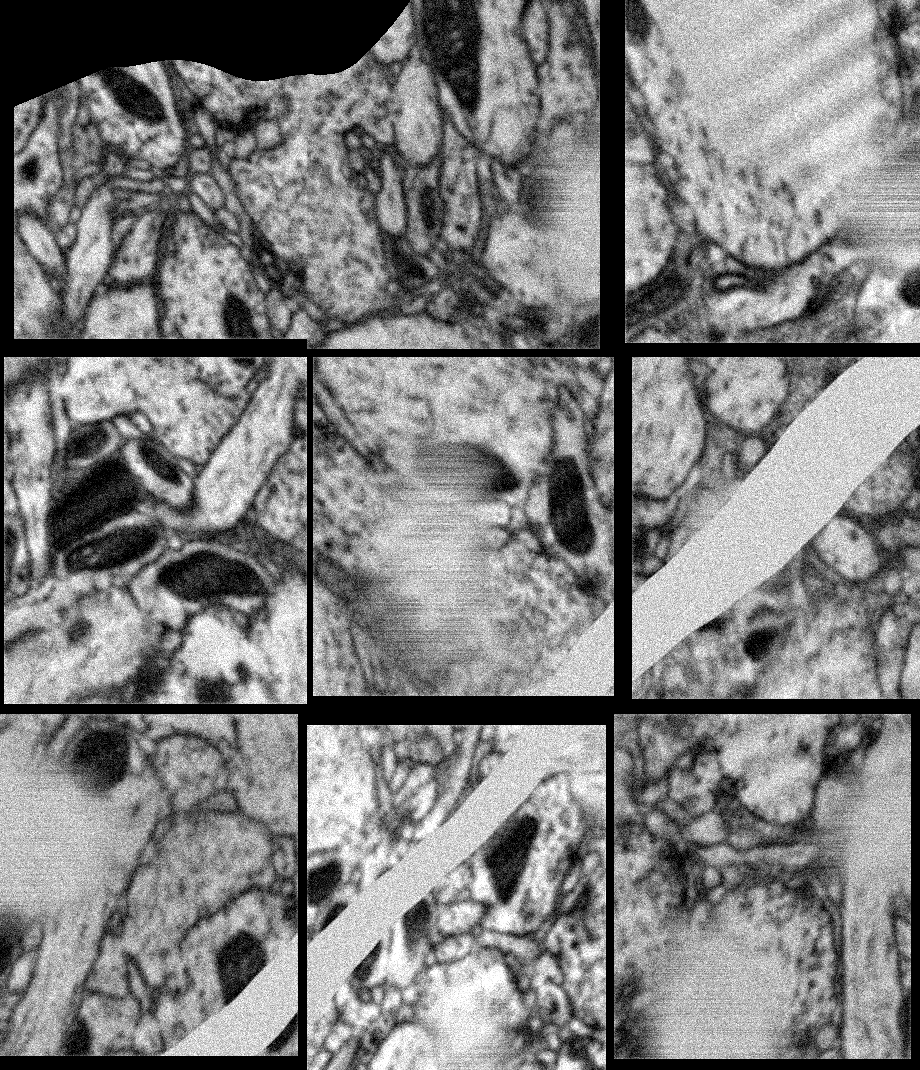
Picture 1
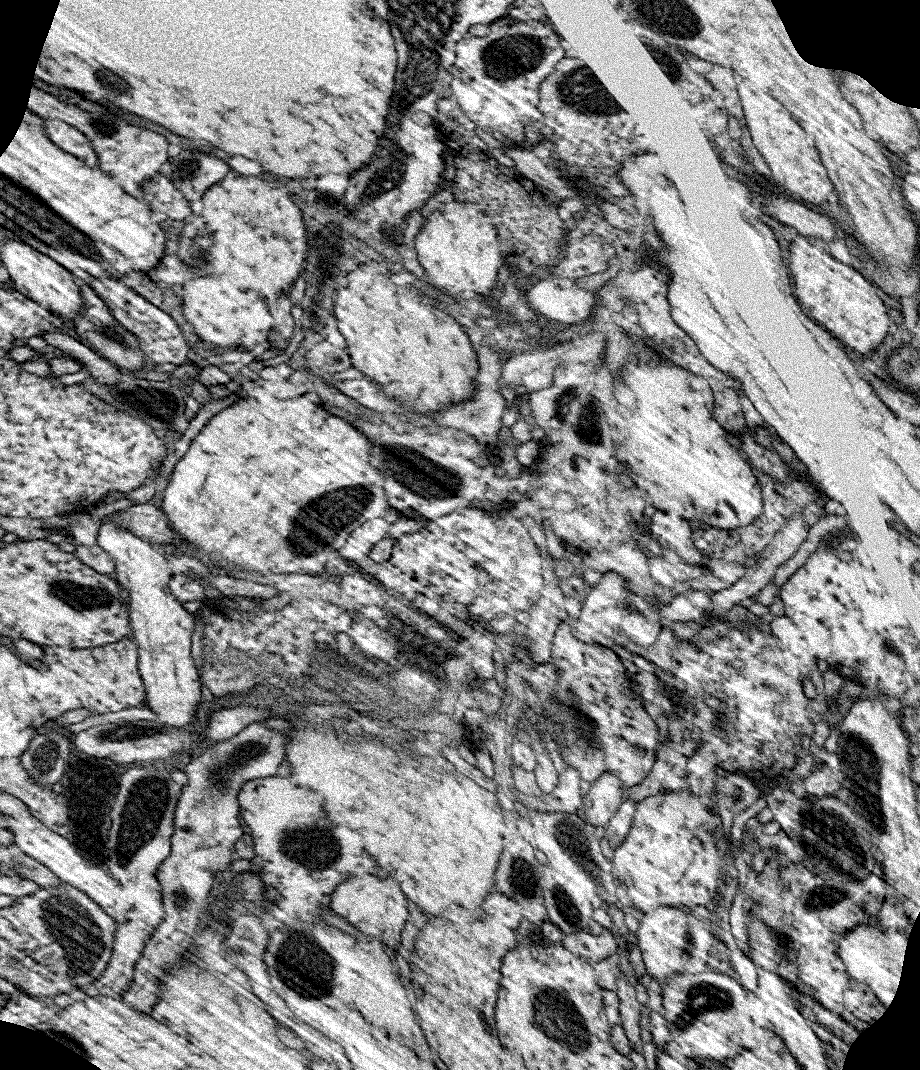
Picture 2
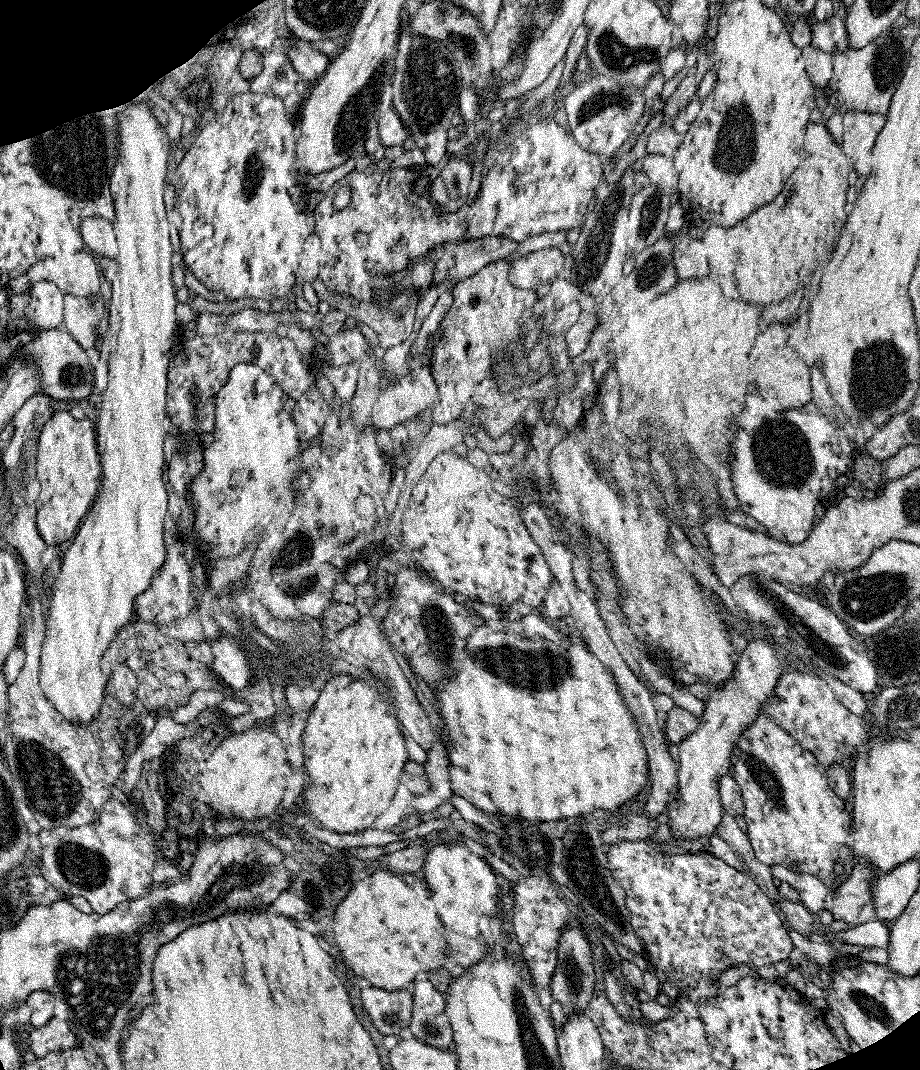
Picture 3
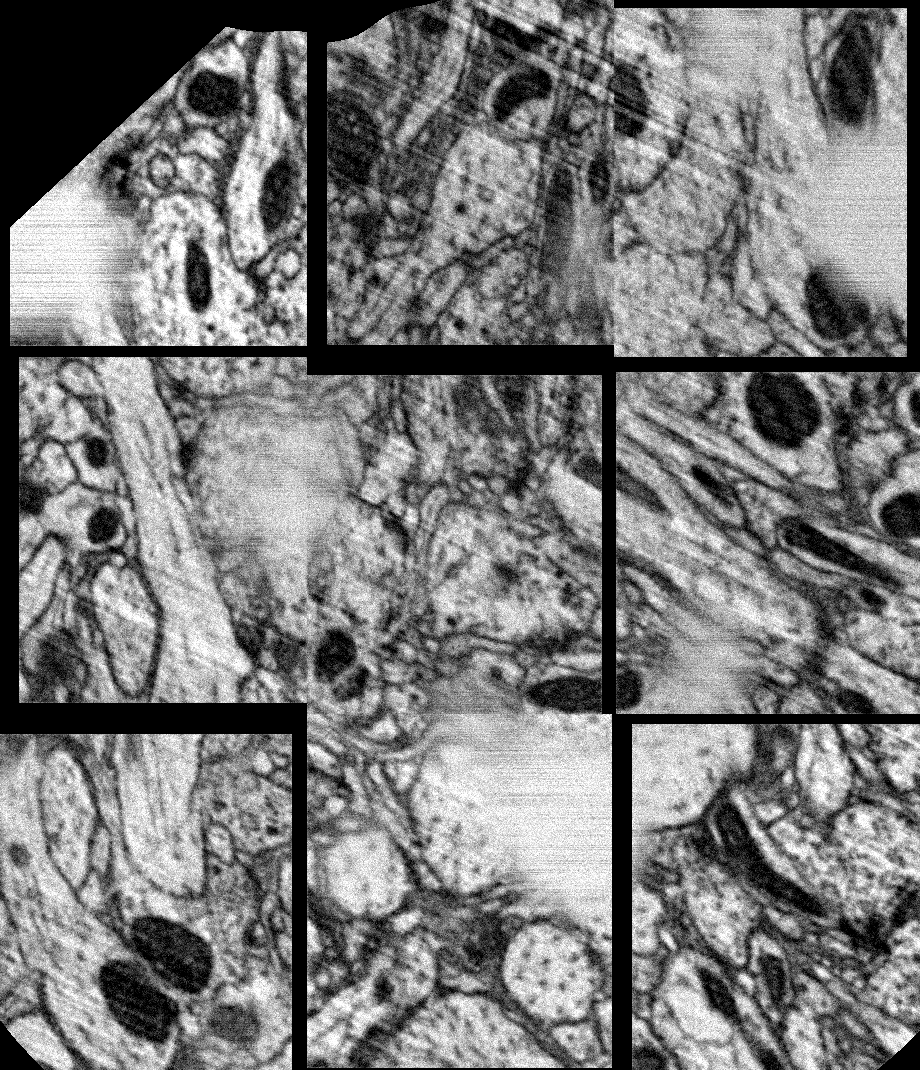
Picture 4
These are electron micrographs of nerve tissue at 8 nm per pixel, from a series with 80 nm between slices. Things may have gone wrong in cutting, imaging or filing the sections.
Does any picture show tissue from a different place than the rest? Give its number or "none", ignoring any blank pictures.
none

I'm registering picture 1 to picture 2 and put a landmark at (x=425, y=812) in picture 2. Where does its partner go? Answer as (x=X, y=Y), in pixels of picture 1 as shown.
(x=315, y=775)

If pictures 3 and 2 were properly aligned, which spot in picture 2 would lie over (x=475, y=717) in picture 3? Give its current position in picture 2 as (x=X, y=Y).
(x=333, y=440)

